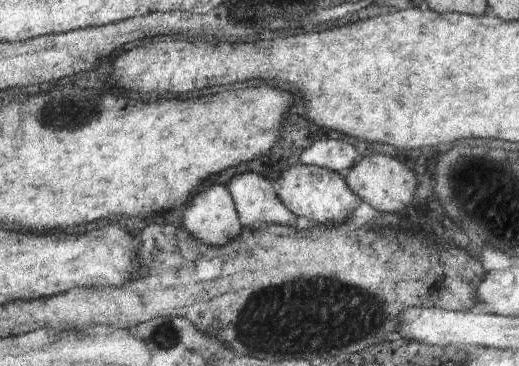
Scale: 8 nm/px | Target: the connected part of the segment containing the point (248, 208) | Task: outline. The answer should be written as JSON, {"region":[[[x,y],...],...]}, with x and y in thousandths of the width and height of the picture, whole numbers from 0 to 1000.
{"region":[[[491,470],[457,475],[457,481],[441,492],[441,505],[435,511],[451,546],[468,631],[495,628],[507,612],[532,612],[555,620],[570,617],[572,593],[538,546],[532,511],[522,505],[518,492],[507,481],[499,481]]]}

